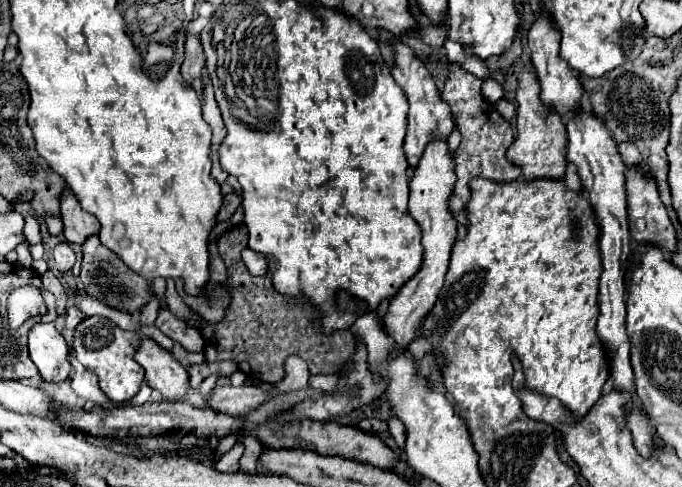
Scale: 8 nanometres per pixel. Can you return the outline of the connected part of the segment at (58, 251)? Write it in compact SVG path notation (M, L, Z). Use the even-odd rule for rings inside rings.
M60 242L60 244L54 248L54 262L56 262L56 268L58 268L60 272L70 270L70 268L74 266L74 260L76 260L76 256L74 256L74 250L70 248L68 242Z

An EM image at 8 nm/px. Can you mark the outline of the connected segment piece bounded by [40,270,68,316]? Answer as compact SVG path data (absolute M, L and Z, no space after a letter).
M50 270L46 274L42 274L40 280L42 280L42 286L56 296L56 312L58 312L58 316L64 316L64 312L66 312L66 300L68 300L64 286L60 284L60 280Z

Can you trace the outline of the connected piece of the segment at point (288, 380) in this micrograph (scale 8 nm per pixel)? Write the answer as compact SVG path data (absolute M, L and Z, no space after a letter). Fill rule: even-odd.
M288 356L284 364L284 372L286 376L274 384L278 392L292 392L292 390L308 388L310 372L308 372L308 364L300 356Z

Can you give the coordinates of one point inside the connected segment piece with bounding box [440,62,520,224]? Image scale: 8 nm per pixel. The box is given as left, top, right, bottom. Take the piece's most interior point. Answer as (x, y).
(486, 136)

